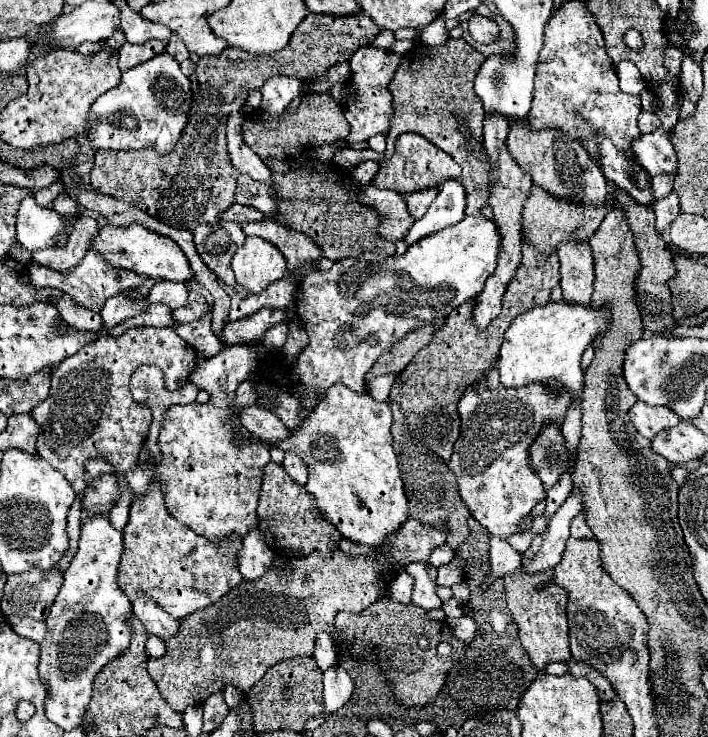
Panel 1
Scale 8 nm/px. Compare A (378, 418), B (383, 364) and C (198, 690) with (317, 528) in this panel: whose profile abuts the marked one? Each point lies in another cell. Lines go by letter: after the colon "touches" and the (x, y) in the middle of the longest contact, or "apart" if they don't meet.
A: touches (321, 512)
B: apart
C: touches (313, 552)

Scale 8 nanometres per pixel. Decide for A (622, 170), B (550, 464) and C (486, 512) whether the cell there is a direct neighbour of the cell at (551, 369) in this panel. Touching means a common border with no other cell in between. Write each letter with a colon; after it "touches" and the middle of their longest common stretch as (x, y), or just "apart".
A: apart
B: touches (565, 441)
C: touches (515, 387)

